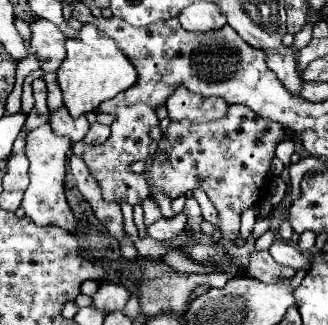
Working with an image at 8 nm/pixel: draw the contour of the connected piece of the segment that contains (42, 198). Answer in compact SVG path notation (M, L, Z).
M48 123L40 125L36 131L30 131L26 137L26 157L30 161L30 185L24 193L22 207L30 219L38 225L56 225L68 233L78 231L78 221L72 215L66 195L64 195L64 177L66 177L66 151L70 141L58 137Z

